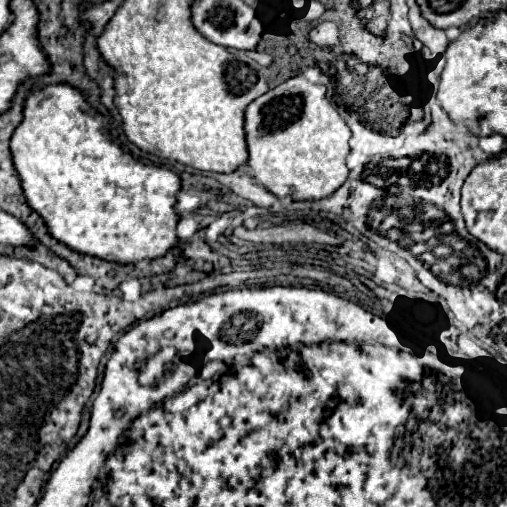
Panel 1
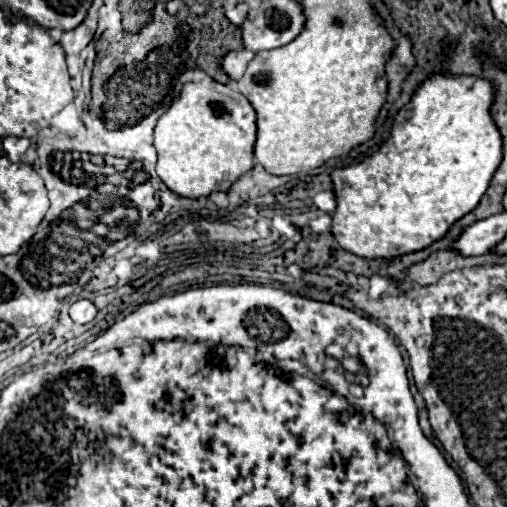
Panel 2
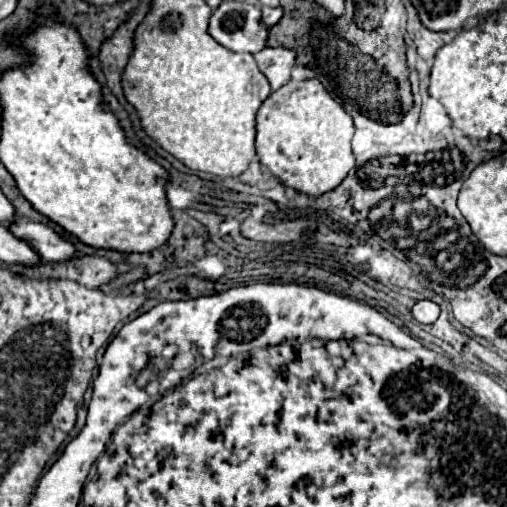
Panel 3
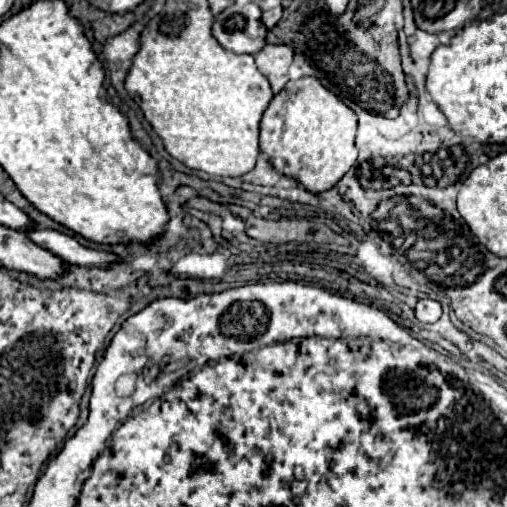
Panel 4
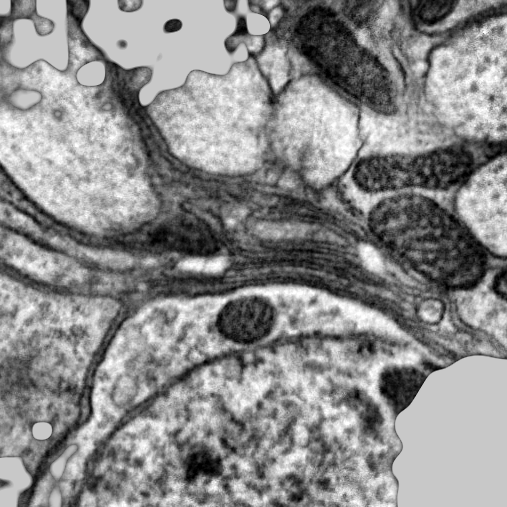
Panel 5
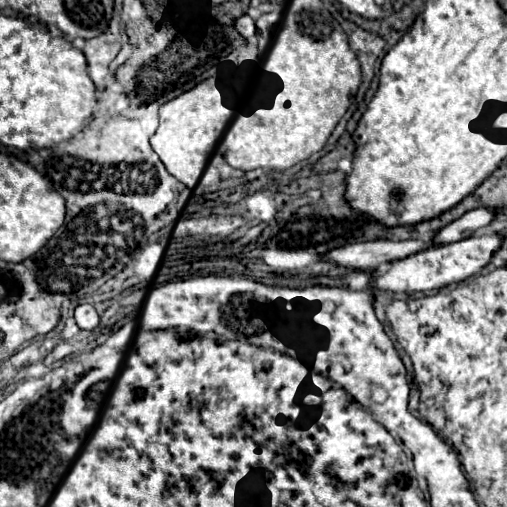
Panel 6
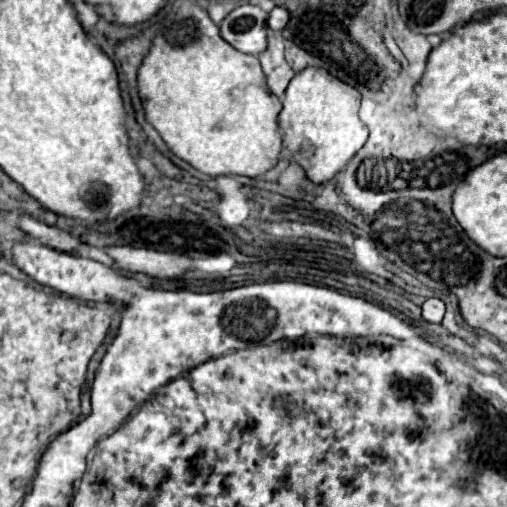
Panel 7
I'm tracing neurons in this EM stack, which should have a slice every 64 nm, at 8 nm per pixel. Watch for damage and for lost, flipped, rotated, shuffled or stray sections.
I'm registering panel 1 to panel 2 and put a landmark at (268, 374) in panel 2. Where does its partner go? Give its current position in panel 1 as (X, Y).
(238, 374)

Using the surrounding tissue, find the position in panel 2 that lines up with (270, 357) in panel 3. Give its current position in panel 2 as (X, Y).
(236, 357)

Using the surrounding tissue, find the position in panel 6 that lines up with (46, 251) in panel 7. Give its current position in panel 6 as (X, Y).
(453, 248)

